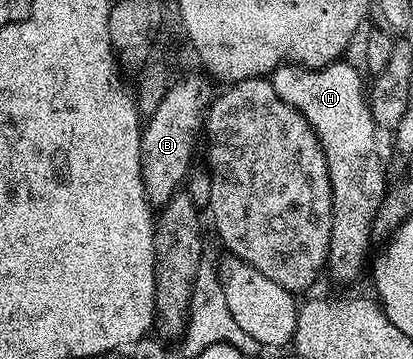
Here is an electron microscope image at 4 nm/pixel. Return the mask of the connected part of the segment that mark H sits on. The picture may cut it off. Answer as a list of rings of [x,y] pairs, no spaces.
[[[339,61],[327,67],[283,63],[269,76],[274,92],[304,116],[324,149],[328,177],[332,181],[332,237],[328,271],[342,283],[352,282],[366,263],[366,250],[372,247],[370,226],[388,186],[386,171],[378,156],[380,135],[372,121],[364,83],[362,87],[362,75],[359,68]]]

